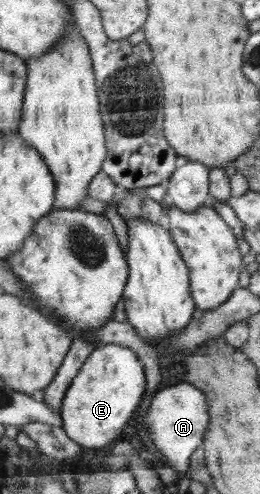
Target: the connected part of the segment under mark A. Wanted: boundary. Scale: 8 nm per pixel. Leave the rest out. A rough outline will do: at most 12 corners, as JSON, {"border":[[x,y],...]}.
{"border":[[188,383],[157,390],[142,427],[177,472],[191,469],[208,427]]}

